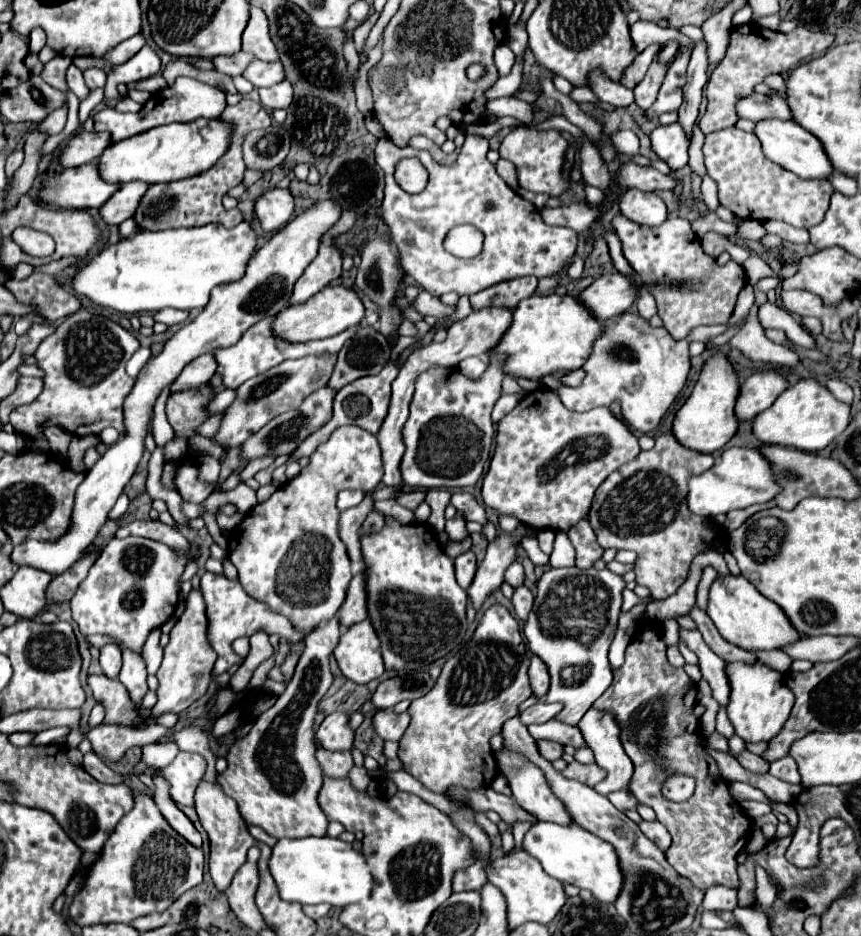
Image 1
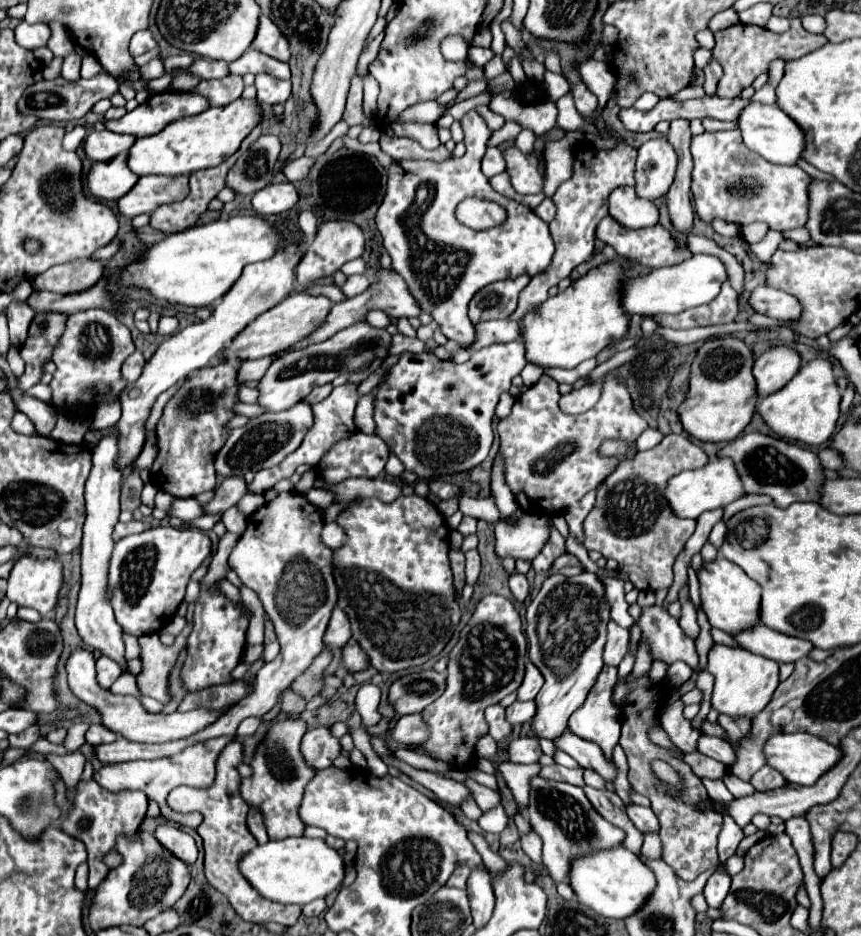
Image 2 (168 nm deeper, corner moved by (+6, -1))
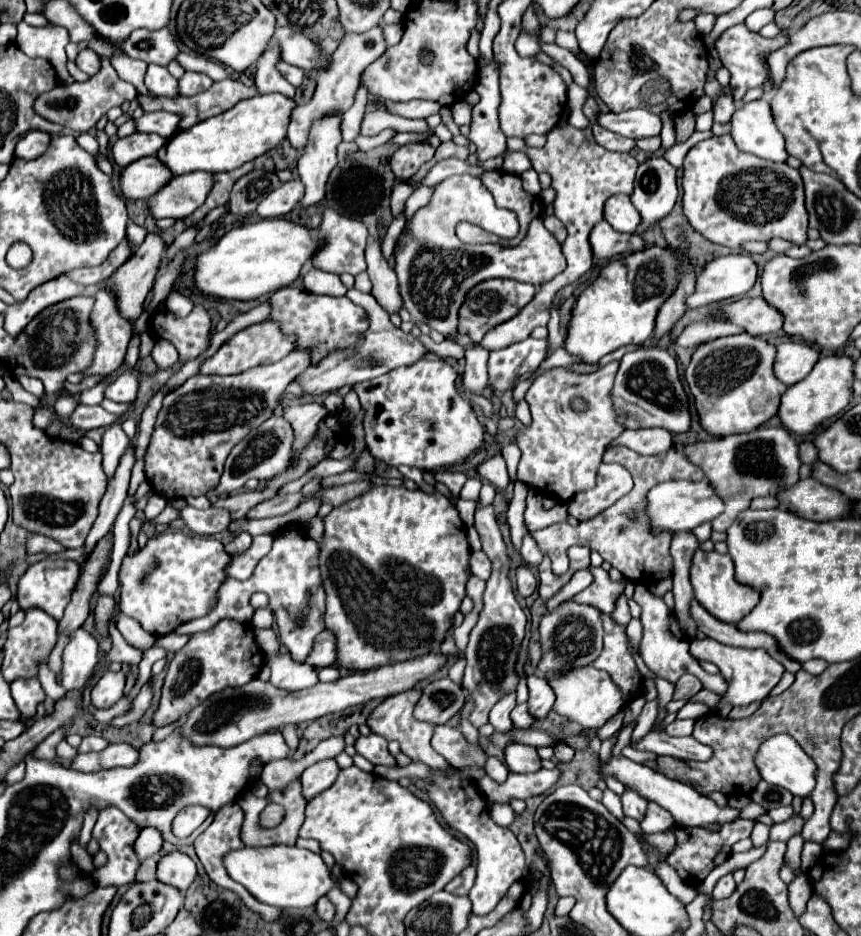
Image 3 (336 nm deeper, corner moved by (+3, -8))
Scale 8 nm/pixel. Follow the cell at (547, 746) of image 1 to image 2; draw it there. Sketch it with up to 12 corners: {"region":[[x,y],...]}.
{"region":[[537,737],[507,745],[511,763],[537,763],[543,751]]}

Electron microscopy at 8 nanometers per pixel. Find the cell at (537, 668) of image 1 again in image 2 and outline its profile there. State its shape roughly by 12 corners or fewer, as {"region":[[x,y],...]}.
{"region":[[529,661],[517,689],[519,701],[531,701],[543,687],[543,675]]}

